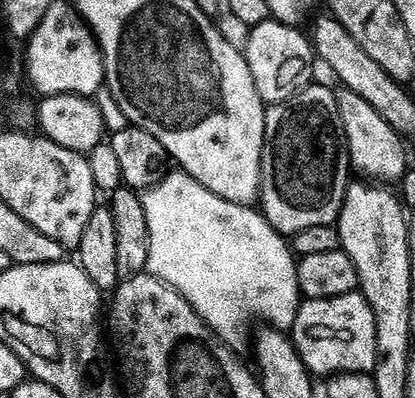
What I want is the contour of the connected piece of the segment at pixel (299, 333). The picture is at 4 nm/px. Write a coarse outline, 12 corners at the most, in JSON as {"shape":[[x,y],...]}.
{"shape":[[359,291],[305,300],[290,336],[313,378],[371,374]]}

